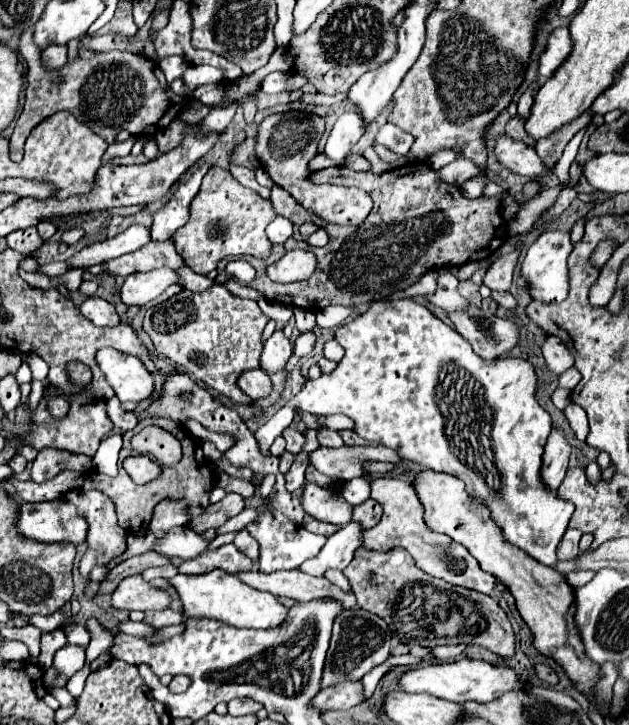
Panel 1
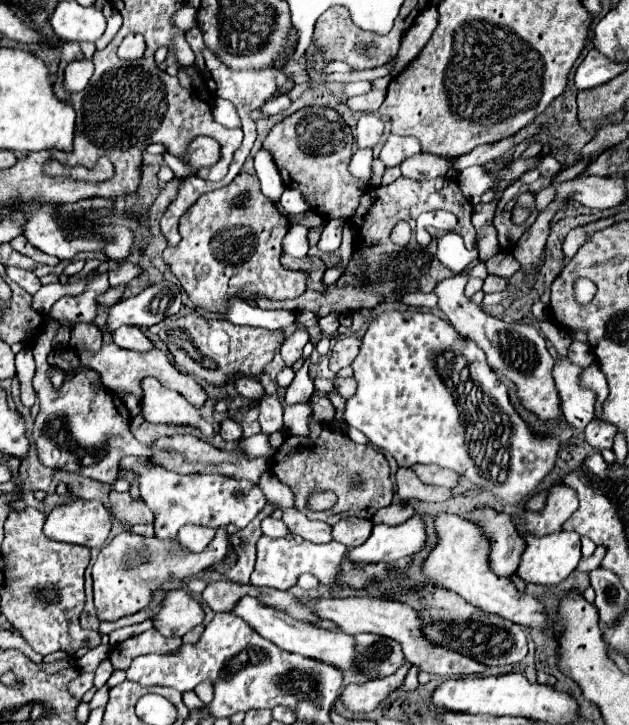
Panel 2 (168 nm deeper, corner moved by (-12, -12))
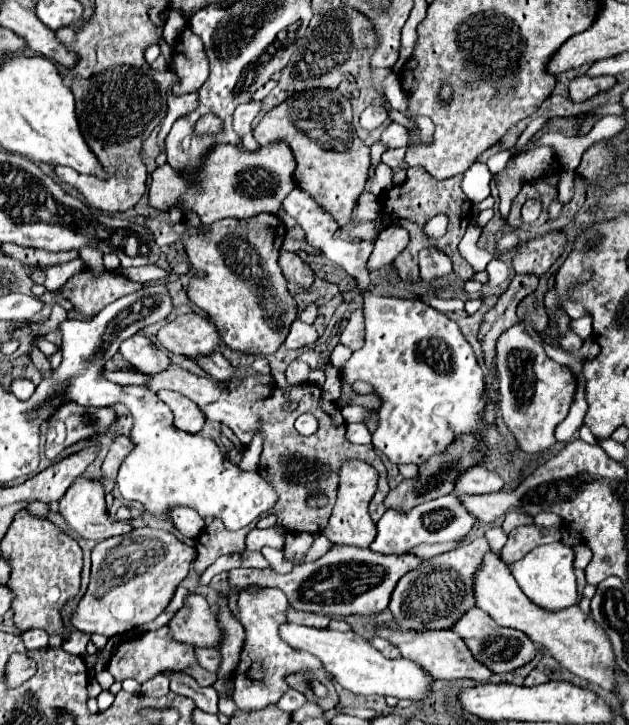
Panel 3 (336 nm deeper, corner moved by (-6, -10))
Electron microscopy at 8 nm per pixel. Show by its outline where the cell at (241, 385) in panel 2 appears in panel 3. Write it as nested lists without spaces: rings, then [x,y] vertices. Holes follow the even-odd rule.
[[[214,350],[214,354],[208,354],[206,358],[194,358],[194,362],[206,372],[206,374],[210,374],[214,380],[220,380],[220,382],[224,382],[226,378],[230,378],[230,376],[234,376],[234,368],[232,368],[232,364],[222,356],[222,352],[218,352],[218,350]]]

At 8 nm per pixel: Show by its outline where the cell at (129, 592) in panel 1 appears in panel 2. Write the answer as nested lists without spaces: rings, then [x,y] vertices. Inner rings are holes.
[[[184,590],[162,592],[160,610],[152,618],[154,628],[162,636],[178,636],[178,638],[182,638],[188,630],[192,630],[202,620],[204,620],[204,610]]]

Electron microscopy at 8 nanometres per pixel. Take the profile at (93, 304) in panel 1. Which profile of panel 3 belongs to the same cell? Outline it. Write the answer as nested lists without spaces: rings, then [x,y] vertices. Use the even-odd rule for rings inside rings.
[[[140,332],[122,342],[120,354],[130,366],[134,366],[142,374],[150,374],[150,376],[166,370],[166,366],[172,364],[170,356]]]

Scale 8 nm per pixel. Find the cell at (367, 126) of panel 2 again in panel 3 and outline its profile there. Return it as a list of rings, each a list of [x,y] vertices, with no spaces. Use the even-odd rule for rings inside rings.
[[[370,104],[370,106],[362,112],[362,116],[360,116],[360,124],[362,124],[362,128],[366,128],[366,130],[374,130],[374,128],[378,128],[386,118],[388,118],[386,108],[376,106],[376,104]]]

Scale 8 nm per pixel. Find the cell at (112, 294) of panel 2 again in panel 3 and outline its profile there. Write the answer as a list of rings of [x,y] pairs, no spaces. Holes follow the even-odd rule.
[[[90,270],[74,274],[58,292],[62,294],[62,298],[70,300],[72,306],[86,318],[92,318],[94,314],[98,314],[102,308],[106,308],[108,304],[112,304],[114,300],[128,296],[132,292],[142,290],[144,284],[132,282],[126,276],[118,274],[118,272],[102,272],[102,274],[94,274]]]

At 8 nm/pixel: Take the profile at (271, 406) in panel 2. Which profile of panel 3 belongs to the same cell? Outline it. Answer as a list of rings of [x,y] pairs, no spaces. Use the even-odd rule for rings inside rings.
[[[256,434],[254,440],[246,446],[238,468],[240,470],[256,470],[258,468],[258,462],[260,462],[260,452],[262,452],[262,436]]]

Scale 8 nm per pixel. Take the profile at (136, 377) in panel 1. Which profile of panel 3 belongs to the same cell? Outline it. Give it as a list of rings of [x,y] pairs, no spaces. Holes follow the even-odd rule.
[[[160,390],[158,396],[174,412],[174,424],[178,430],[184,430],[188,434],[198,434],[202,430],[206,418],[192,400],[188,400],[186,396],[178,392],[170,392],[170,390]]]

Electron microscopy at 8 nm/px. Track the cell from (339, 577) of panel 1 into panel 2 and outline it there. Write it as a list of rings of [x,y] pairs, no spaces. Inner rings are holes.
[[[288,532],[282,538],[268,538],[262,534],[256,548],[258,548],[258,558],[256,558],[256,568],[252,572],[250,584],[272,586],[278,590],[290,590],[292,586],[296,586],[296,582],[302,574],[312,574],[324,586],[334,586],[338,580],[338,574],[340,574],[342,558],[346,554],[346,546],[340,542],[332,540],[328,544],[312,544],[292,532]]]

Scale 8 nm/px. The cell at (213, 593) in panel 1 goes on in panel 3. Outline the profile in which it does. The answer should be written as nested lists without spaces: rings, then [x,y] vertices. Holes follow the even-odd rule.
[[[284,624],[280,628],[280,636],[290,646],[318,656],[324,668],[334,676],[334,680],[354,694],[378,694],[420,702],[432,692],[434,678],[430,678],[430,674],[426,674],[426,670],[422,670],[416,662],[410,662],[408,658],[386,658],[356,632],[334,632],[300,624]]]

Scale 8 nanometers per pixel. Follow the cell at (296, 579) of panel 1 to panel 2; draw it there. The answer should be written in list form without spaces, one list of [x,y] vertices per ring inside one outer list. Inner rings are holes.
[[[348,596],[348,598],[310,598],[304,602],[304,606],[312,608],[320,618],[332,620],[342,632],[356,636],[360,632],[372,632],[380,636],[388,636],[396,642],[402,644],[402,652],[406,660],[414,666],[420,666],[422,670],[430,674],[440,674],[440,676],[470,676],[470,674],[480,674],[486,670],[484,664],[462,656],[454,650],[446,650],[442,646],[430,644],[422,632],[420,632],[420,620],[418,614],[402,602],[386,600],[386,598],[368,598],[368,596]]]

